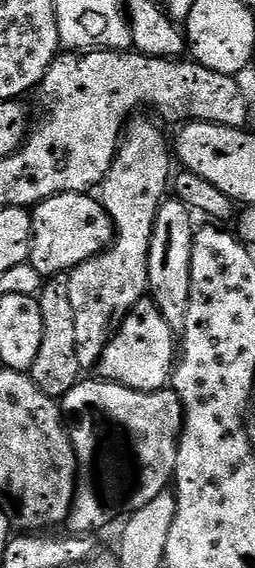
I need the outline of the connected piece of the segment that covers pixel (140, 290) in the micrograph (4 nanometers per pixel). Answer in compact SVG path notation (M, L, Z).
M132 216L115 217L116 238L109 248L99 252L94 258L82 262L67 273L70 286L70 306L74 306L74 331L78 341L78 362L81 369L95 369L99 365L106 346L112 341L112 335L119 328L133 306L145 299L148 292L148 255L152 241L152 225L147 219L135 220Z

